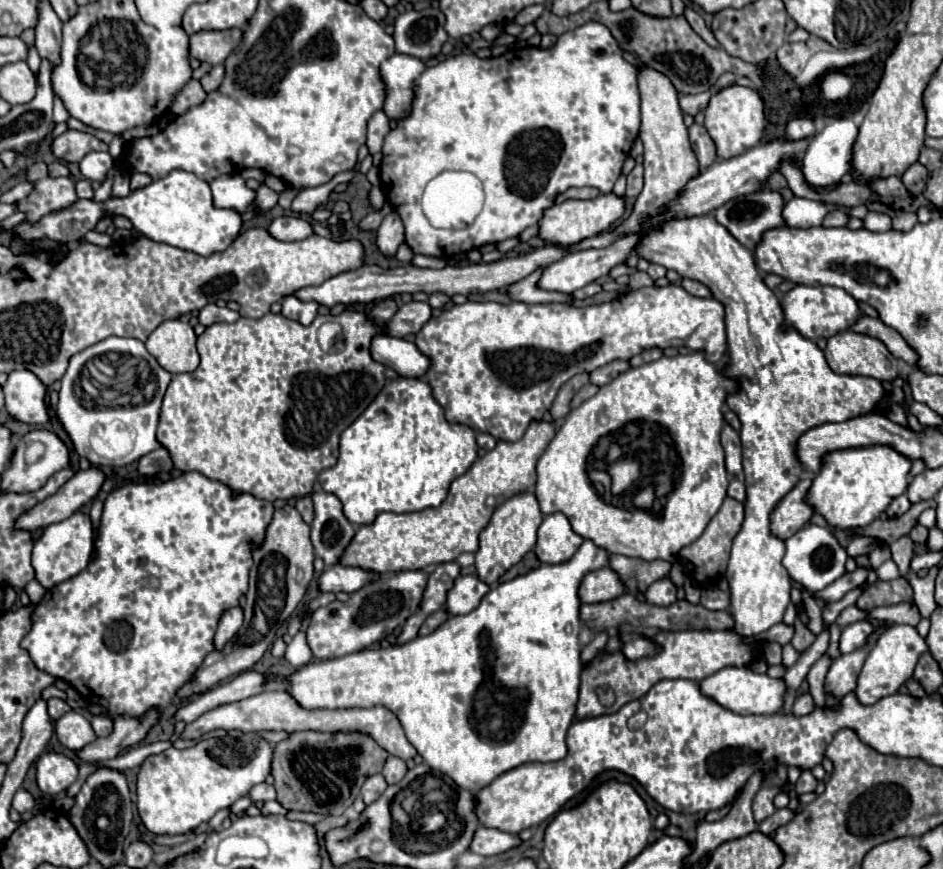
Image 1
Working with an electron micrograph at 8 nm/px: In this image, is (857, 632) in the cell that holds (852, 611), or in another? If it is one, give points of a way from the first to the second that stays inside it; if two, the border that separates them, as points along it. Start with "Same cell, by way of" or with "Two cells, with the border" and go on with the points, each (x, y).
Two cells, with the border (842, 629), (847, 627), (847, 625), (850, 625), (851, 623), (867, 620)

